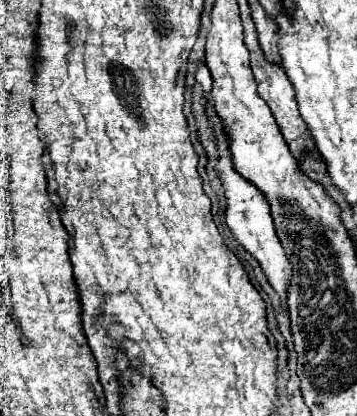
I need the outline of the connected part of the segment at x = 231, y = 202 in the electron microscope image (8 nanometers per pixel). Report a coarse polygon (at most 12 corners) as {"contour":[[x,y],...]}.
{"contour":[[212,102],[216,172],[226,224],[260,262],[286,304],[292,264],[278,242],[270,204],[232,164],[228,134]]}

